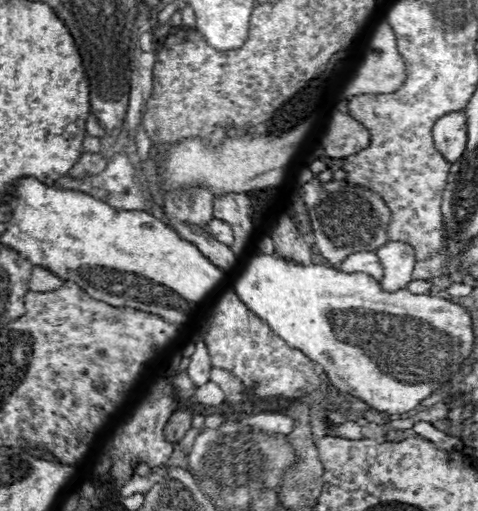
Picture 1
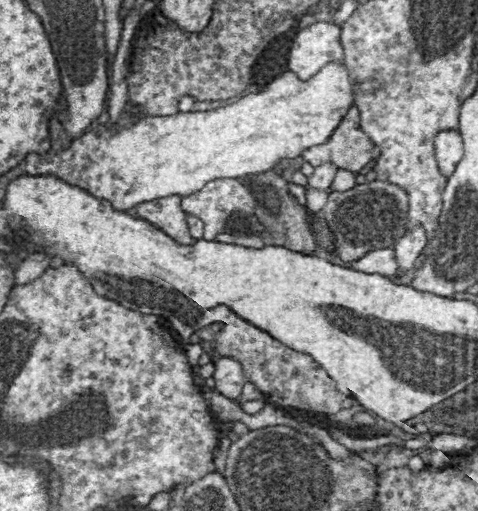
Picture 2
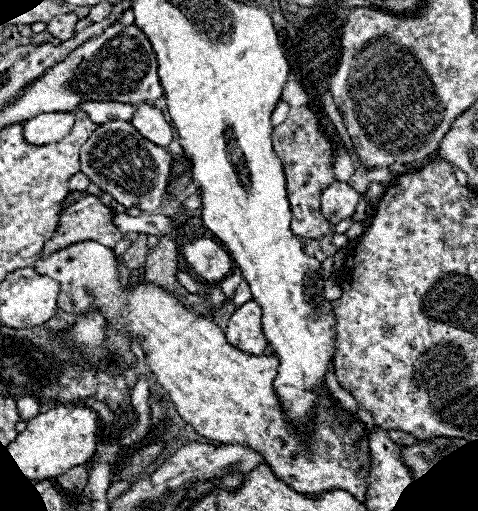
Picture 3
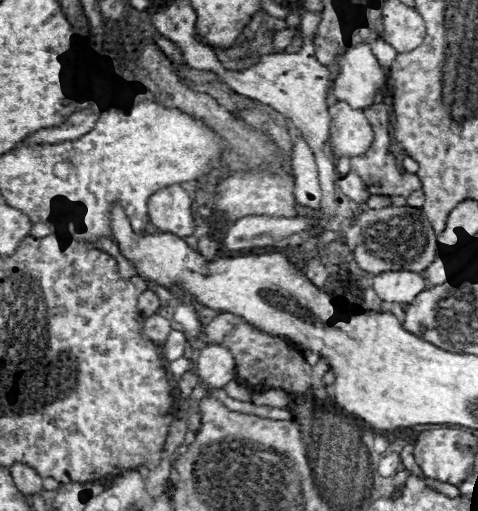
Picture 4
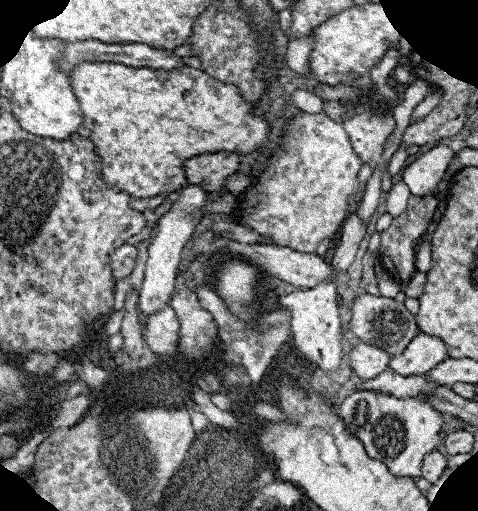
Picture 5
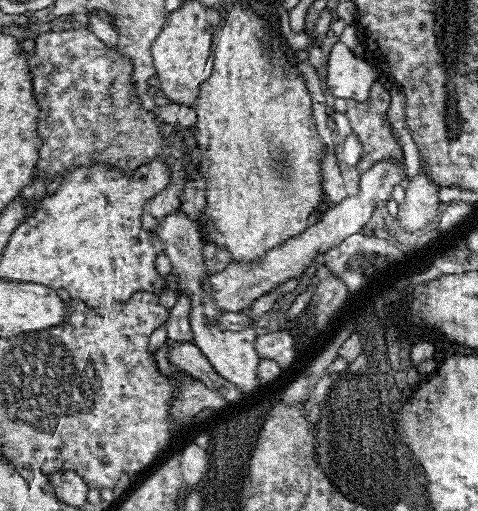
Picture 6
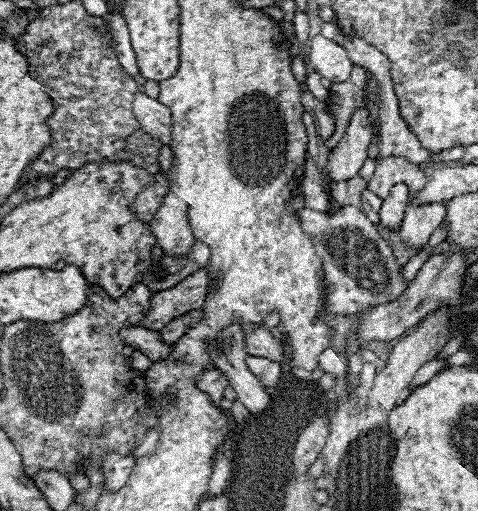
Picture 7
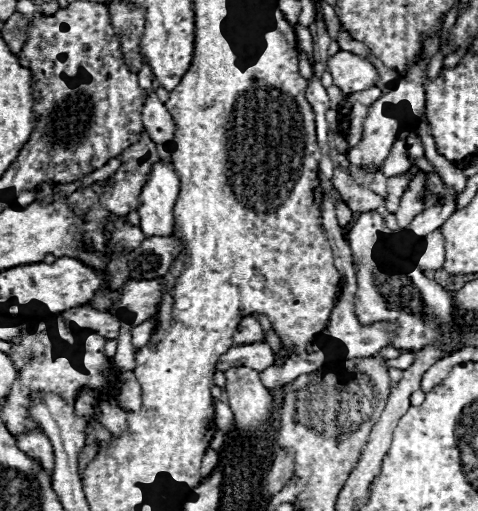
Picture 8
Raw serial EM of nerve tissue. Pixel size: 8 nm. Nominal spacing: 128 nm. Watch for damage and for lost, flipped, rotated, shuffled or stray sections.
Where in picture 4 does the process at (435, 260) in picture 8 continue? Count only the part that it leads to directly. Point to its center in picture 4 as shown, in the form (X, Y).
(465, 222)

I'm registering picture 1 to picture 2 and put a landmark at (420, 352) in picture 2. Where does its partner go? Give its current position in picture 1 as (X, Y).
(421, 346)

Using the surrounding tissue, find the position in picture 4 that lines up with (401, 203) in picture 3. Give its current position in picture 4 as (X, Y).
(162, 415)

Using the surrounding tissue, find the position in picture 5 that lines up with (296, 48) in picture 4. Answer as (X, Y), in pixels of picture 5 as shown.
(400, 113)

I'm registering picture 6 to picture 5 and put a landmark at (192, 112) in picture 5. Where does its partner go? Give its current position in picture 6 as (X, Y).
(109, 201)

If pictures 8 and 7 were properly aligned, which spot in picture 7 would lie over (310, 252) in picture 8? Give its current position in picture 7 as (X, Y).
(298, 240)

